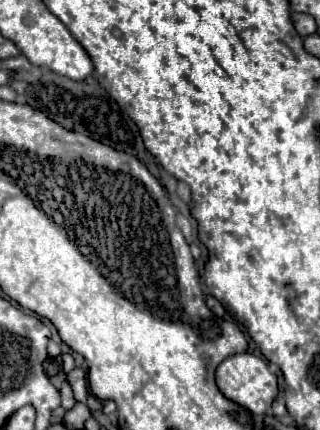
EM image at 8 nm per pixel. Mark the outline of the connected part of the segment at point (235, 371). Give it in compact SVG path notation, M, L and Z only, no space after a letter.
M248 352L226 358L216 370L216 384L228 400L248 408L252 414L266 414L266 410L272 406L274 398L278 396L276 374L270 372L268 364L262 358L258 358L254 354L248 354Z

